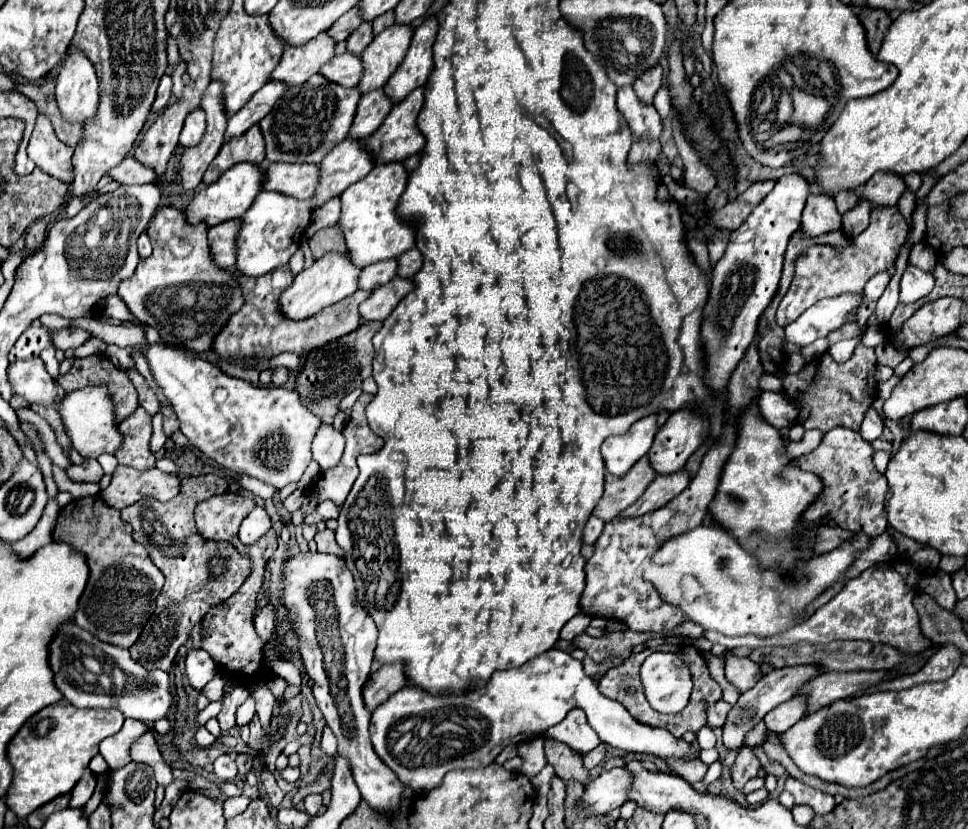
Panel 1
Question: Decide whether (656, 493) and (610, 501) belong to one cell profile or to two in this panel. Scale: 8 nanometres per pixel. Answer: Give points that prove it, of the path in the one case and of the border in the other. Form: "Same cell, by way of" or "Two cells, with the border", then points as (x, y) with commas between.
Two cells, with the border (618, 517), (626, 507), (631, 506), (631, 504), (634, 504), (641, 498), (645, 493), (646, 487), (658, 475)

